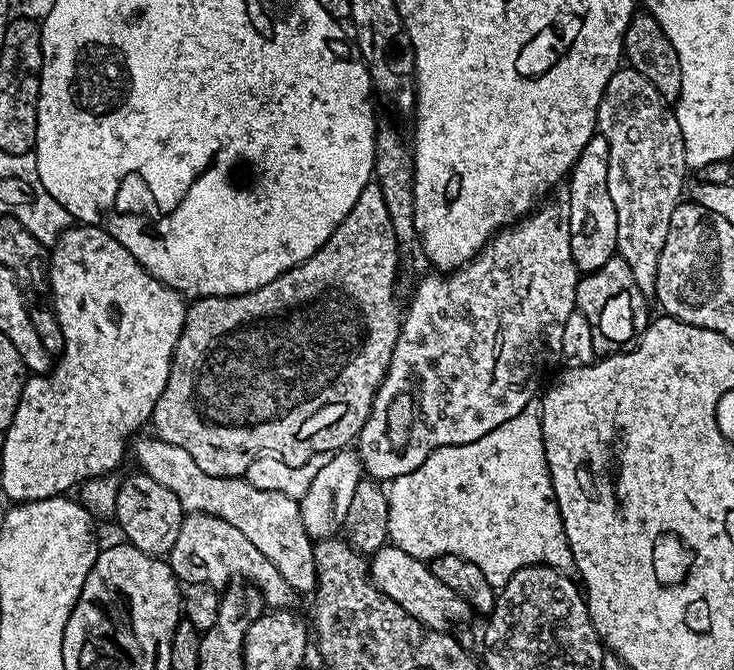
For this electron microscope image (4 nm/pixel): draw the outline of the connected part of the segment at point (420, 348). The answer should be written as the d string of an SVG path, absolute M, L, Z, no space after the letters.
M567 195L554 196L545 199L539 207L517 220L515 224L501 228L484 245L483 250L476 253L473 260L466 260L462 267L456 268L453 272L436 275L437 277L428 276L421 284L419 281L415 285L414 291L411 293L411 295L413 294L412 301L409 302L408 308L406 304L406 311L400 321L400 333L398 334L398 342L394 346L394 354L390 358L390 366L386 370L384 381L380 383L380 389L376 392L372 409L362 426L360 435L354 441L355 451L360 457L361 469L371 479L377 482L397 480L402 474L410 474L414 470L418 470L418 466L422 466L422 462L426 462L426 458L434 450L446 446L469 444L490 434L490 430L502 426L502 422L525 411L531 405L528 403L532 399L534 399L533 401L537 399L538 393L545 387L546 381L557 371L556 364L558 366L561 363L562 356L562 330L565 329L566 320L570 314L577 311L576 287L580 281L581 273L576 270L576 263L570 250L570 206Z

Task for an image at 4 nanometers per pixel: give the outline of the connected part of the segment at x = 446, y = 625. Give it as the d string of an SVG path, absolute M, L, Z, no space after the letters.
M385 546L370 556L370 575L373 584L382 594L394 598L406 614L418 618L428 628L441 630L451 629L451 624L460 624L470 616L468 604L450 586L442 586L438 578L434 578L431 567L423 560L416 560L401 548Z

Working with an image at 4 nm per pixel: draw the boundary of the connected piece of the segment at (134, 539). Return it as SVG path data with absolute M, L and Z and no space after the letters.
M143 474L123 477L118 498L116 499L115 523L120 523L124 531L123 539L142 550L148 556L167 557L168 551L174 546L174 538L178 538L178 530L185 518L184 507L166 490L166 486L154 482L154 478Z

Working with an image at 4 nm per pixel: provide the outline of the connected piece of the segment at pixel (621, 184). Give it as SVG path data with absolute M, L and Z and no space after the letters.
M631 66L617 68L615 74L610 78L610 82L606 82L604 97L598 106L596 126L599 135L606 138L606 146L608 147L608 173L606 174L606 182L610 190L610 202L614 202L614 210L618 214L618 242L616 243L616 251L624 259L626 266L630 266L631 272L634 273L634 282L644 291L645 297L655 297L656 279L658 278L658 258L662 254L662 246L666 246L666 234L670 230L670 220L677 204L681 203L683 197L680 195L683 192L685 195L686 192L686 184L684 188L684 175L689 175L690 172L688 163L686 162L686 146L682 142L682 126L678 126L678 118L675 111L670 107L669 101L663 100L653 84L646 78L642 78L642 74L638 74L638 70L634 70Z

